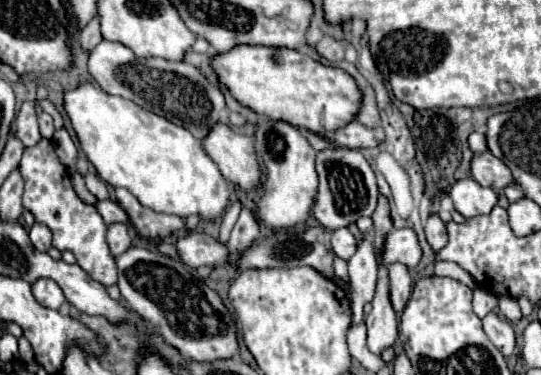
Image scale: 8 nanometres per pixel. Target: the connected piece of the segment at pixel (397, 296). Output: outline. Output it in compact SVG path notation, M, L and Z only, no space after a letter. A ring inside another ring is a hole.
M400 263L390 265L388 279L390 279L390 303L396 313L402 313L412 293L412 277L408 273L408 267Z

